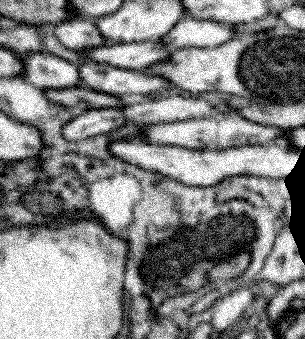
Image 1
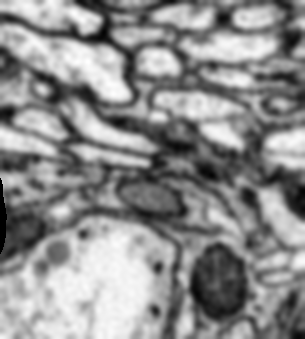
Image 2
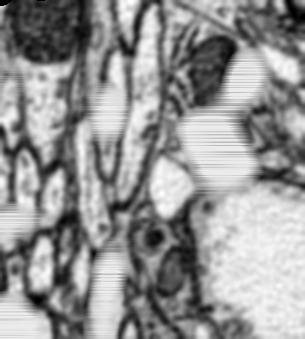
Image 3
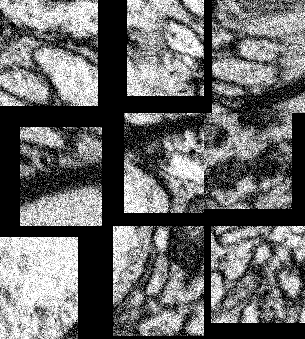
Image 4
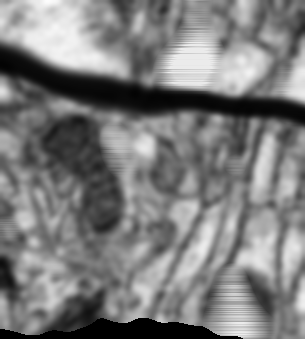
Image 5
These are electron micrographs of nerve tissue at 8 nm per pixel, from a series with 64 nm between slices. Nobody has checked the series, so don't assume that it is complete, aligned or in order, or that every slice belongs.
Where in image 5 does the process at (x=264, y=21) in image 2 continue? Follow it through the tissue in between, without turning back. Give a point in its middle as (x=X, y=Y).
(x=286, y=190)

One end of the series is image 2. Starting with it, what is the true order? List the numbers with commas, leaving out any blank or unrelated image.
2, 4, 5, 1, 3

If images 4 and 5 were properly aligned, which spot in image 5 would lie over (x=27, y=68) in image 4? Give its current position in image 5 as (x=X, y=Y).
(x=255, y=34)

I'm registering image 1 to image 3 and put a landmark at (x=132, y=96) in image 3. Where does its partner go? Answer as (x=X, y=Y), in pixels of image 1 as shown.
(x=208, y=153)

